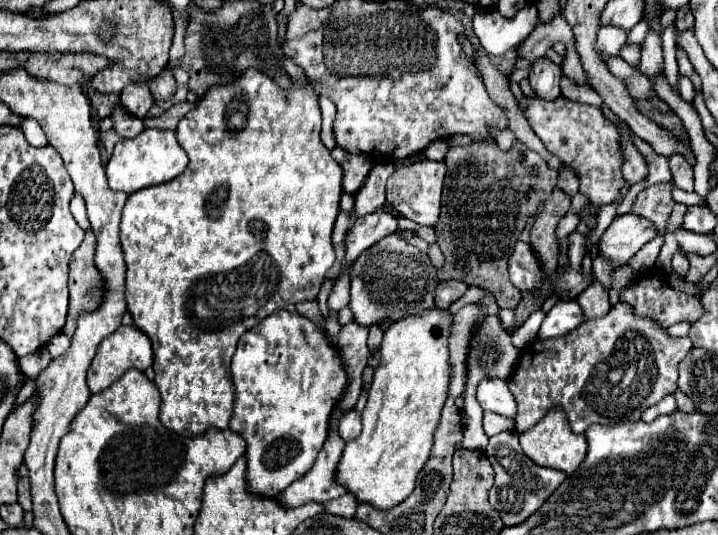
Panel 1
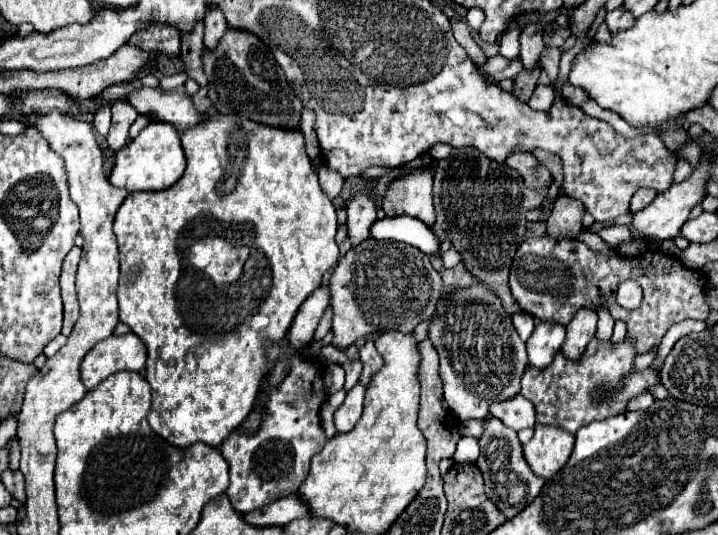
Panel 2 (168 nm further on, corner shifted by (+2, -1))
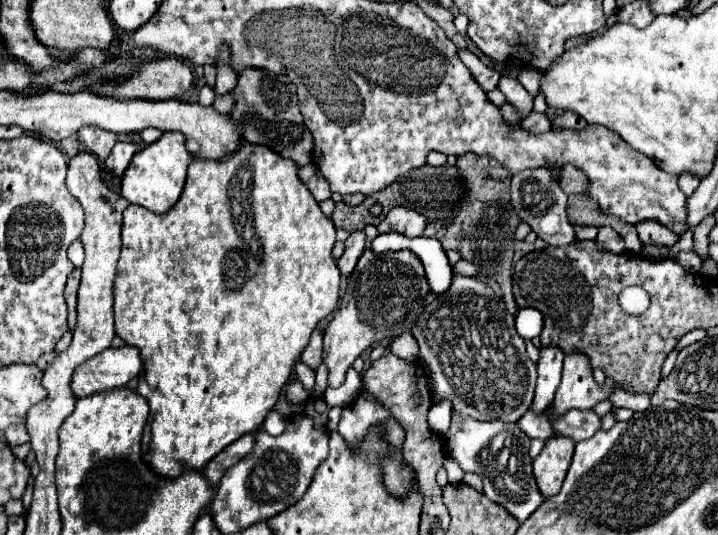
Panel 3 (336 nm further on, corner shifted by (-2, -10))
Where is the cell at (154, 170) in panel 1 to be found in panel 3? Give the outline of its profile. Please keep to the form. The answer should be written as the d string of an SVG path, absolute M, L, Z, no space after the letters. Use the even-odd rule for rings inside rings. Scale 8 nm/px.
M180 132L162 134L162 138L154 144L148 144L144 150L136 152L130 166L126 168L122 176L122 196L130 204L144 206L152 212L168 212L180 198L184 182L186 182L186 170L192 162L192 154L186 150L186 138Z

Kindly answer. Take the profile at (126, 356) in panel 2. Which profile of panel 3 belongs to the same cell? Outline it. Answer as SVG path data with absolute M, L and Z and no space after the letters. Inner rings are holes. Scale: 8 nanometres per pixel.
M130 346L108 348L80 364L72 376L72 394L86 398L96 392L126 386L142 370L140 352Z

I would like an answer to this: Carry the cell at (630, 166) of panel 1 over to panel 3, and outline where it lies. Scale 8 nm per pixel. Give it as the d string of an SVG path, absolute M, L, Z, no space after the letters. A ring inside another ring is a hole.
M638 222L636 224L638 238L644 246L648 244L658 244L658 246L674 246L678 240L670 230L664 230L658 222Z

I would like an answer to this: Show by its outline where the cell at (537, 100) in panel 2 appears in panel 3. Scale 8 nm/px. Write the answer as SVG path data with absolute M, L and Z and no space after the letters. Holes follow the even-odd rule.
M528 114L528 118L524 118L524 122L520 124L522 130L530 132L530 134L542 134L546 130L550 130L550 120L544 116L544 114Z

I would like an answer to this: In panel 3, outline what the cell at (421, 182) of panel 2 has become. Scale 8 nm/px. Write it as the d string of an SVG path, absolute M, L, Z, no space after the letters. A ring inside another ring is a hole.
M392 208L386 218L378 224L378 234L388 234L388 232L398 232L408 238L422 236L426 228L426 220L422 214L406 208Z

